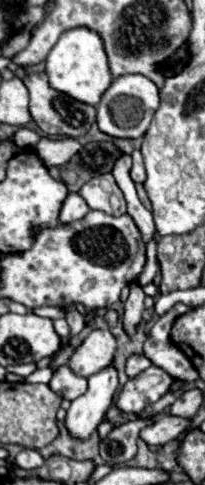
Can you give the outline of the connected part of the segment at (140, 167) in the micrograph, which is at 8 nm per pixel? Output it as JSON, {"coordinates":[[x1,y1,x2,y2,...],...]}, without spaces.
{"coordinates":[[134,150,134,152,132,152,132,156,134,156,134,164,132,164,132,180,138,184,138,182,144,182,144,180,146,180,144,164,142,164,140,150]]}

